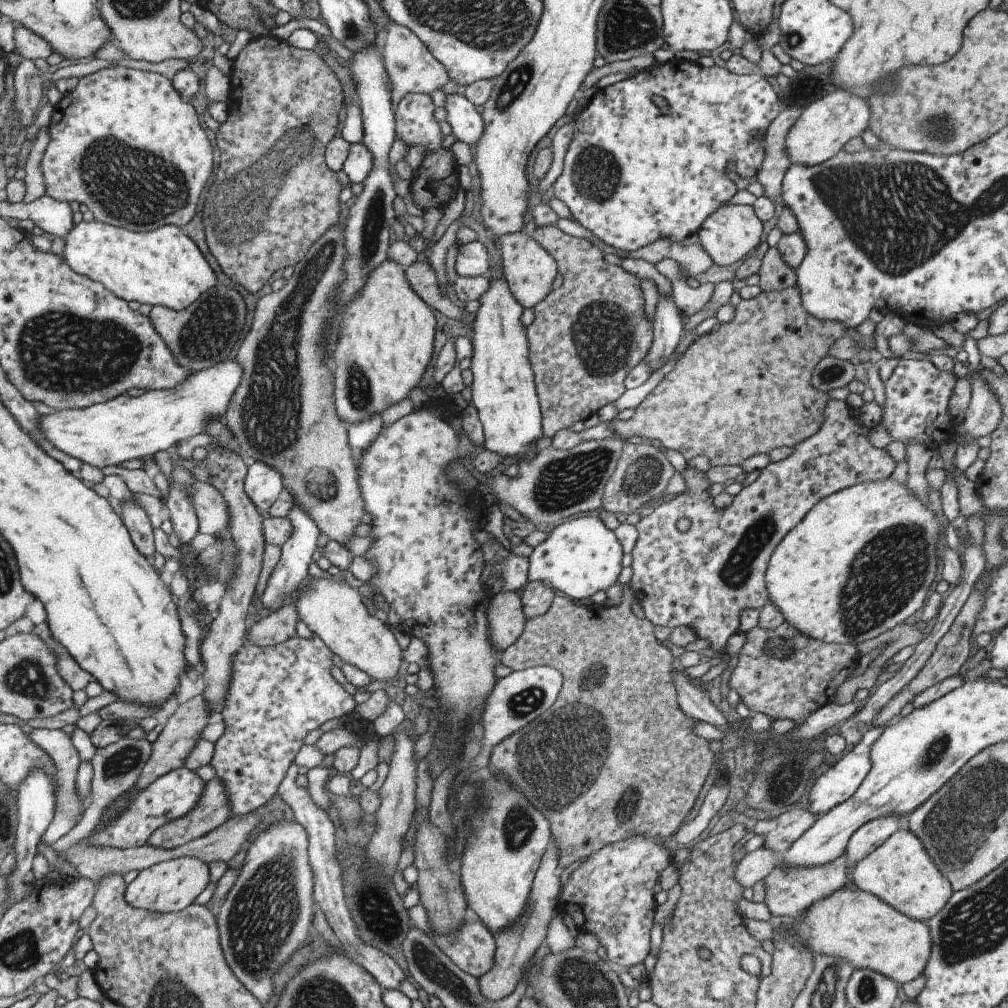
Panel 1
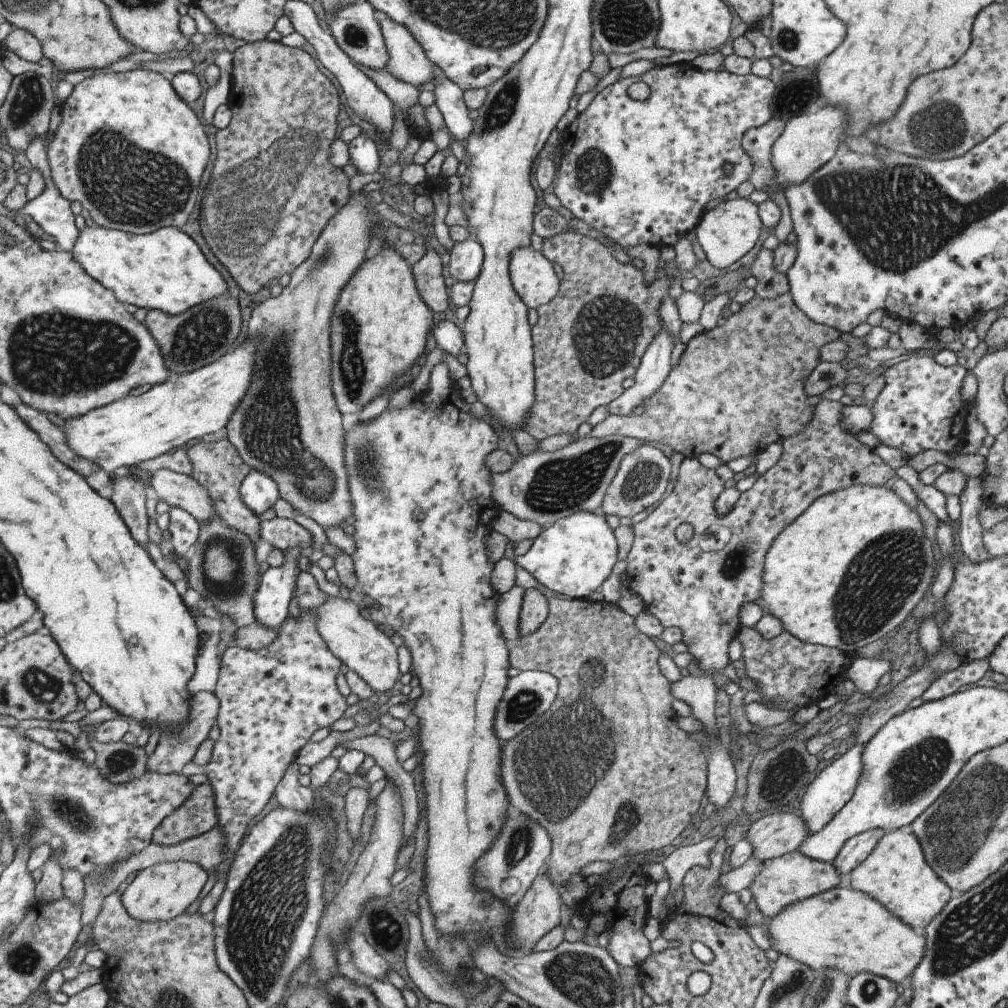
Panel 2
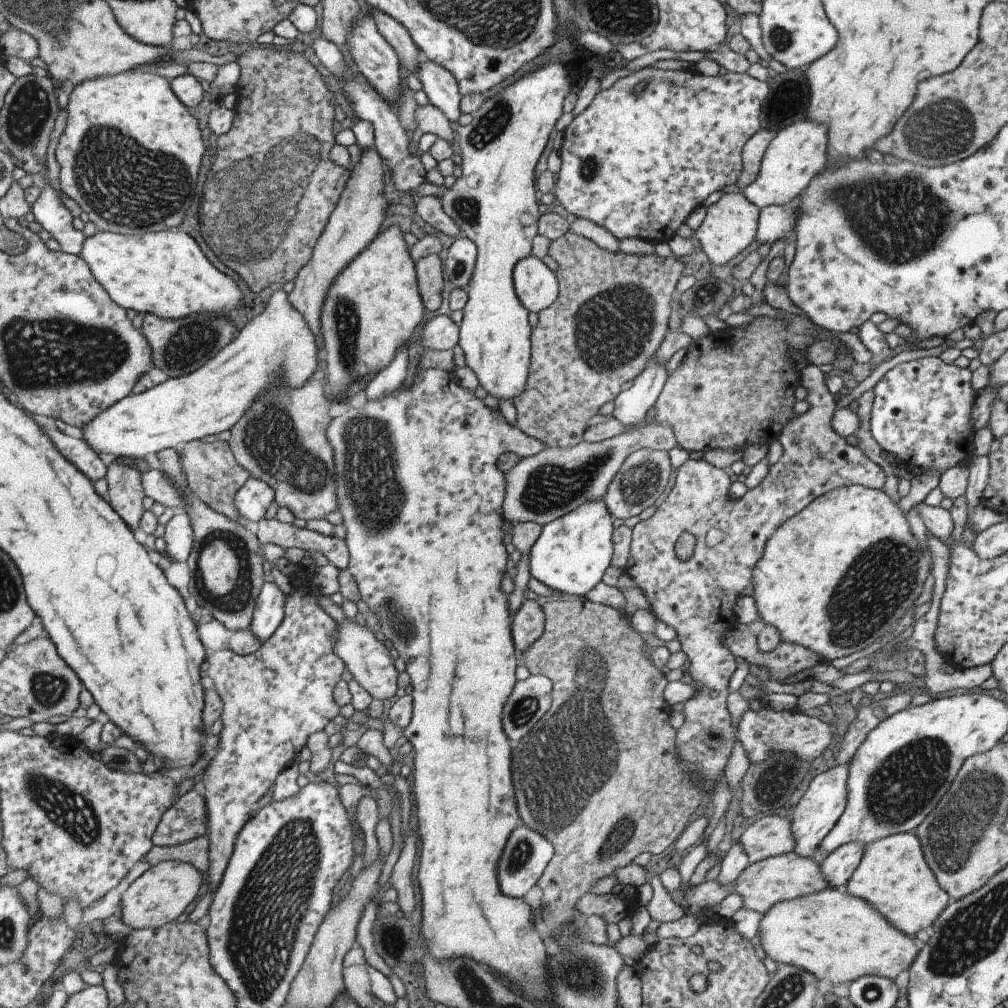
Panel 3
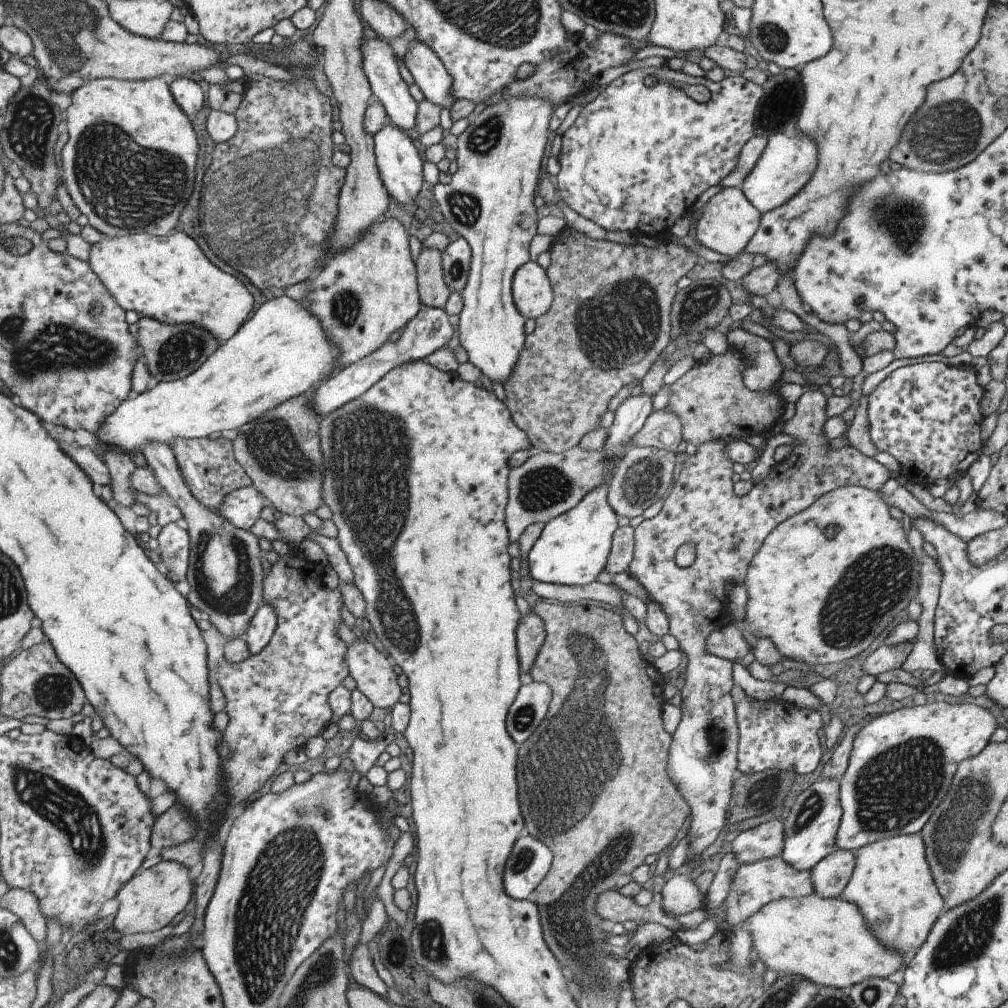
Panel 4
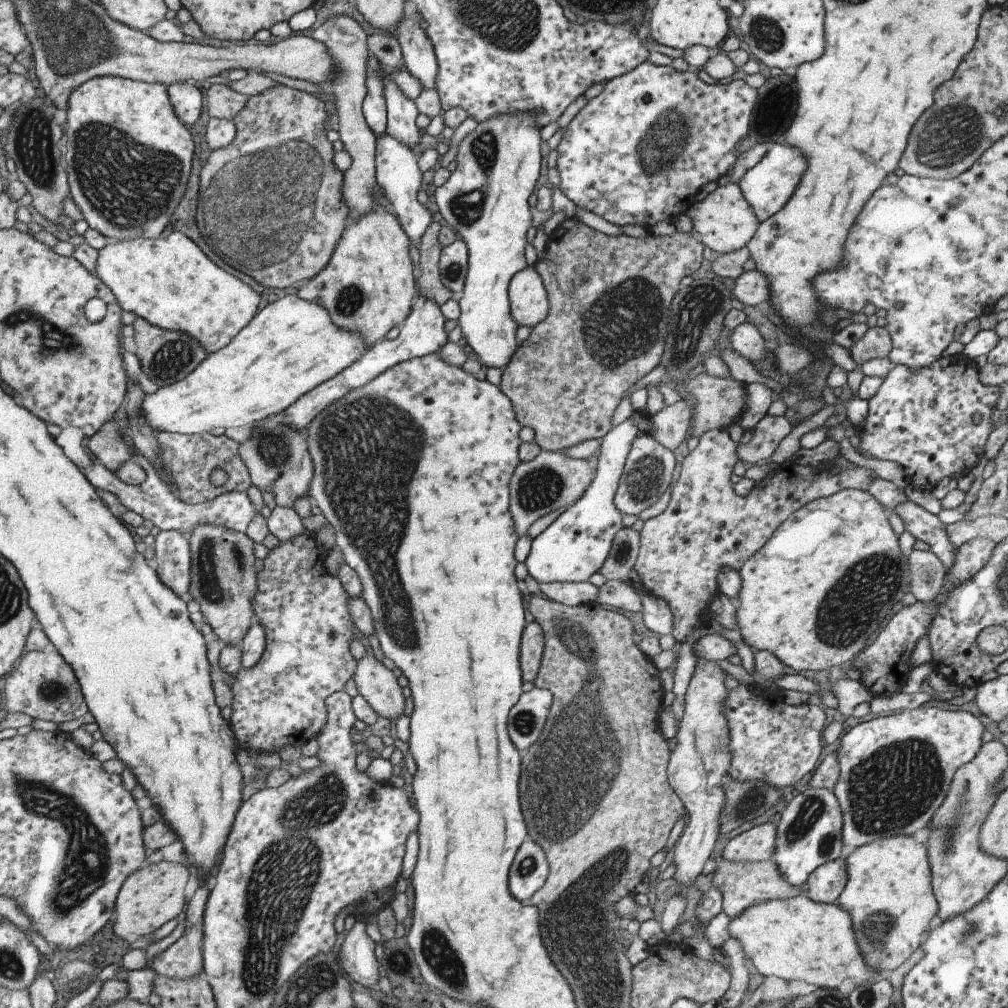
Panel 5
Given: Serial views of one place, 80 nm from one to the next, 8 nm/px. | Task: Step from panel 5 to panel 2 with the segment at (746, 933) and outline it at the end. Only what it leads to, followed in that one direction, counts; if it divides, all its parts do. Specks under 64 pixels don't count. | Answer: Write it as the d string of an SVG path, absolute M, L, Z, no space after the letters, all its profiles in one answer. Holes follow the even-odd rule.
M850 887L831 888L827 892L795 902L794 905L785 906L781 914L765 920L765 925L769 929L767 932L770 948L775 950L777 955L783 954L797 962L803 962L813 972L819 968L841 970L843 974L850 976L865 972L887 978L893 983L901 983L903 978L911 976L915 966L921 962L925 948L923 930L911 928L895 914L885 910L869 894L852 890Z

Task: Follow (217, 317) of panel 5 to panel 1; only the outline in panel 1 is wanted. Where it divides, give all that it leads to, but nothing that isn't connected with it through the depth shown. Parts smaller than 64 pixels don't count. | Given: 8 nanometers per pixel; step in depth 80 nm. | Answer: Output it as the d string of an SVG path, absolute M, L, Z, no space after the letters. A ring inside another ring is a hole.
M95 220L81 221L73 225L63 240L62 255L71 270L98 282L127 302L135 300L180 311L217 282L195 243L175 226L138 233Z

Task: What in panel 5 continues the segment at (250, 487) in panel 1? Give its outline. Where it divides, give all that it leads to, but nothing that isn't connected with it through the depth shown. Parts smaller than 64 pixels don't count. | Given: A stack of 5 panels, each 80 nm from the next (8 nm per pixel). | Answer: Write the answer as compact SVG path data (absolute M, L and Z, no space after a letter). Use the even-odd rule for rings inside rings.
M133 444L132 447L133 453L131 458L143 470L145 475L144 481L141 481L138 485L128 485L122 483L120 480L117 480L115 475L109 472L105 467L96 466L93 462L90 462L92 464L90 466L91 470L89 470L89 474L85 476L85 478L89 480L89 484L91 484L93 488L103 488L103 490L111 492L111 494L113 494L113 496L115 496L115 498L117 498L117 500L123 504L125 508L135 511L135 514L141 515L145 520L149 520L153 526L156 526L161 531L177 531L187 537L189 532L197 525L216 525L217 527L231 529L232 531L237 531L238 533L244 533L245 530L247 530L247 524L249 524L249 521L253 518L253 514L255 514L256 510L252 507L251 501L247 498L247 495L243 490L227 491L226 493L217 495L209 501L188 505L187 503L180 501L175 494L171 494L168 486L159 478L159 476L157 476L153 466L143 455L139 453L136 448L134 448Z

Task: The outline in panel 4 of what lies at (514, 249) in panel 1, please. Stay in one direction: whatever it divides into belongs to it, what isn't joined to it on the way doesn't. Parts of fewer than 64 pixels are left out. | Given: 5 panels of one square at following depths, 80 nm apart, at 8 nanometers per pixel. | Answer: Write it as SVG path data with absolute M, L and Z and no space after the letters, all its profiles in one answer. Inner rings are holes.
M523 263L512 276L511 294L515 308L524 318L535 320L552 303L552 290L545 270L535 263Z

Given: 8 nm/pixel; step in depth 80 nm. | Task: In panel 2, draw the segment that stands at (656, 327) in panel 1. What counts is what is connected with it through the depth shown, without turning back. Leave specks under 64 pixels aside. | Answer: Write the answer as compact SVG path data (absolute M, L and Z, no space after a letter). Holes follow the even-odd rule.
M661 322L661 330L657 332L657 336L653 336L633 374L633 386L606 405L607 414L628 416L635 406L643 404L643 400L649 398L649 394L657 392L659 384L671 371L670 354L675 344L673 336Z

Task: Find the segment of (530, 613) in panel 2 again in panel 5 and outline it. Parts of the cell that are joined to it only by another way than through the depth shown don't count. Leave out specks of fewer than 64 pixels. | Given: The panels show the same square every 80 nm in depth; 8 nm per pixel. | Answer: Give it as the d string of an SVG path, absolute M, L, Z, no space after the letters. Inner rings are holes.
M535 622L525 625L521 633L519 649L519 668L521 668L521 680L531 682L540 665L544 638Z

